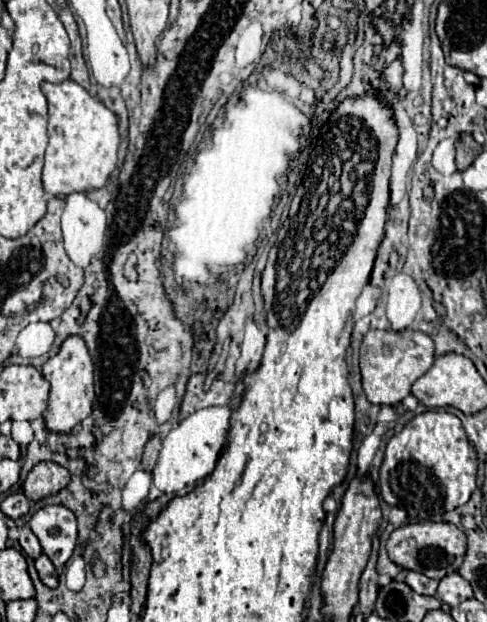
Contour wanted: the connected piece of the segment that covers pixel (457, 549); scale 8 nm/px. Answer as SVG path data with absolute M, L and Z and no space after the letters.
M449 522L405 524L393 530L393 534L387 540L387 554L397 566L405 570L421 572L427 578L435 578L435 580L441 580L443 576L459 570L465 558L465 550L467 550L467 540L463 530L459 530Z

